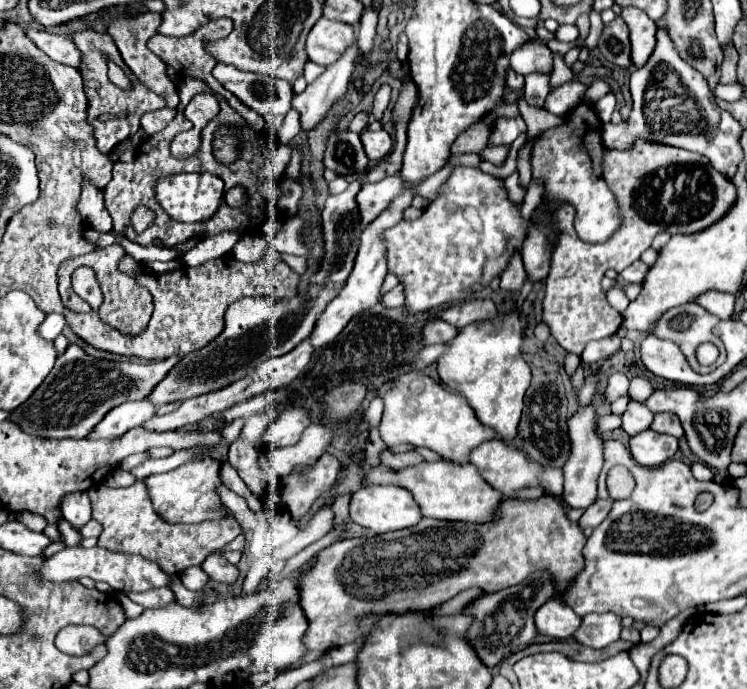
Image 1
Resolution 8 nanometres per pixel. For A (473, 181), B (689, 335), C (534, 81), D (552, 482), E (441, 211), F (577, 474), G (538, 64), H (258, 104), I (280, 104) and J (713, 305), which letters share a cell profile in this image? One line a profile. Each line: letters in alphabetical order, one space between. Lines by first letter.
A E
B
C
D
F
G
H I
J

